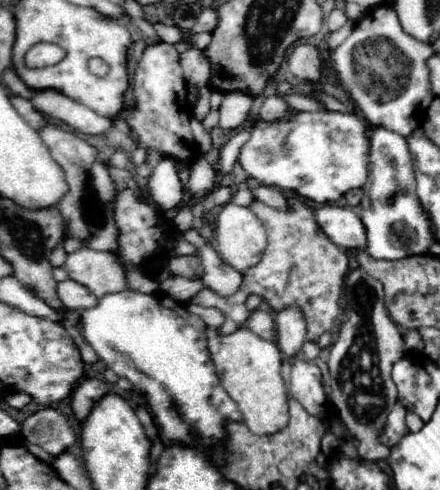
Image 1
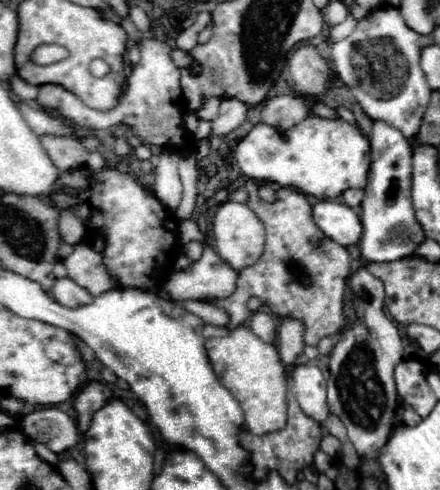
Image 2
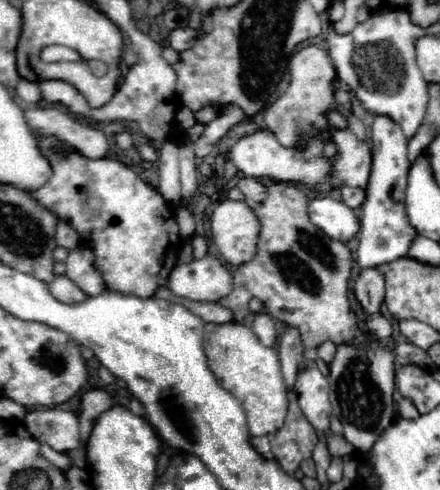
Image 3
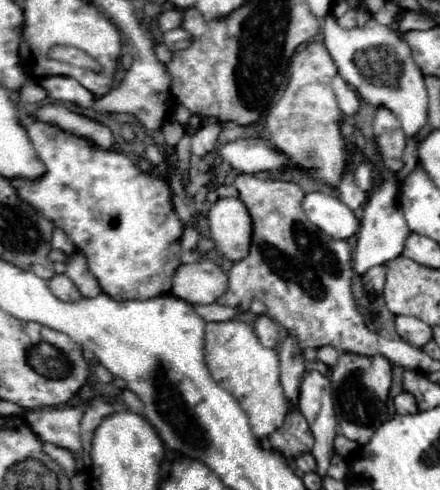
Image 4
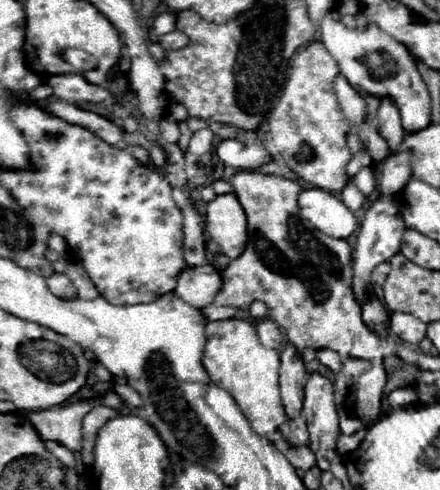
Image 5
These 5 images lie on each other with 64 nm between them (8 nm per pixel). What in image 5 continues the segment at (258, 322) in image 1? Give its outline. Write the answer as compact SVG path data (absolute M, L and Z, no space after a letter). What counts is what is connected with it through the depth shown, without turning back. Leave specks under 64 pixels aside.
M264 318L264 320L258 324L258 328L256 328L256 334L258 334L258 340L260 340L260 344L264 344L266 348L282 350L280 328L278 328L278 326L276 326L272 320Z

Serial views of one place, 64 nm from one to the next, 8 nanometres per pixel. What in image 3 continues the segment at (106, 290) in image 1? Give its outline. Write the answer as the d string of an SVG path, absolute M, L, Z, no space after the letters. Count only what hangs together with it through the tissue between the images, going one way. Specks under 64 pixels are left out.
M78 246L66 258L66 276L88 296L98 296L106 286L94 270L94 256L88 248Z

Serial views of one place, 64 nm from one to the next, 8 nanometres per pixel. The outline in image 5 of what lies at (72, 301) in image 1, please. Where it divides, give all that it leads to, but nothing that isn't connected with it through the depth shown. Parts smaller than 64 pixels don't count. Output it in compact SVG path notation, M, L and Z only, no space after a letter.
M52 274L52 276L48 278L48 288L50 288L50 292L52 292L54 296L60 296L60 298L64 298L64 300L76 298L76 290L74 290L74 286L72 286L72 282L68 280L66 274Z

